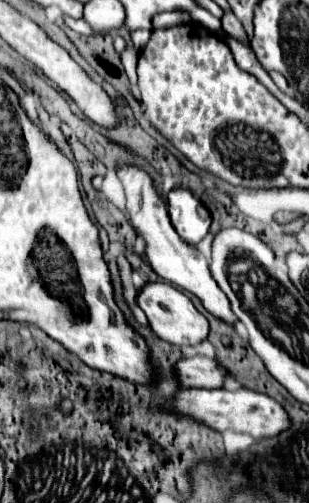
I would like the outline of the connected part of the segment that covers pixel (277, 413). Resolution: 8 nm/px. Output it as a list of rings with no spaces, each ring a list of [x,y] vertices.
[[[240,387],[240,389],[186,389],[176,397],[174,407],[180,413],[192,415],[194,419],[206,423],[208,427],[216,429],[216,431],[238,431],[238,433],[248,433],[252,437],[276,437],[284,431],[288,431],[292,427],[292,419],[286,413],[286,409],[282,409],[282,405],[258,391]]]

